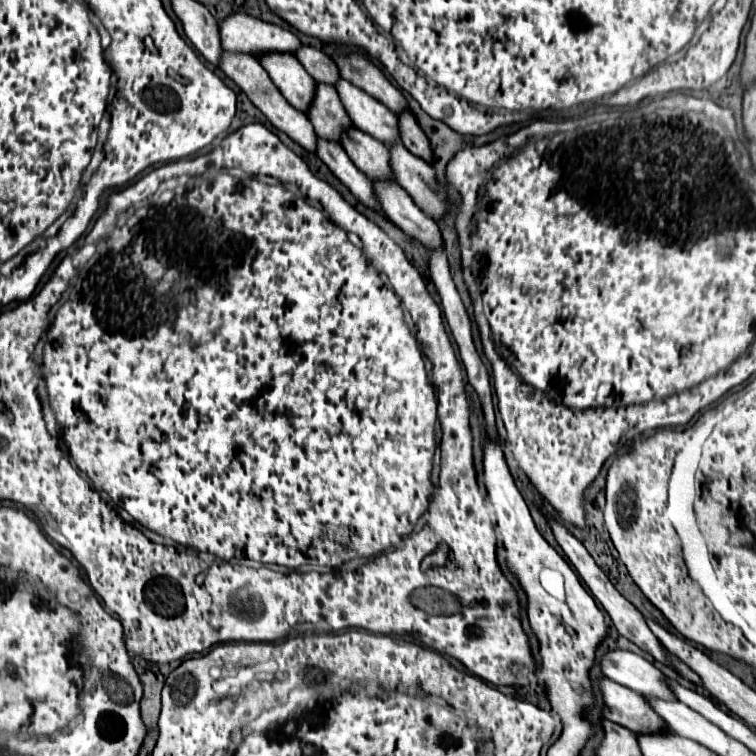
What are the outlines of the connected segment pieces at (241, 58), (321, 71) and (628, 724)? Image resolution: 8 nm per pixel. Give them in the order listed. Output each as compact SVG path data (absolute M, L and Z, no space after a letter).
M223 52L223 58L221 58L221 64L219 68L247 94L247 98L267 116L267 120L281 132L285 132L293 142L297 142L299 146L303 146L307 152L315 152L317 150L317 134L313 130L313 124L309 122L309 118L295 110L285 98L283 94L277 90L277 86L273 84L273 80L269 78L269 74L265 72L265 68L253 58L253 56L247 56L247 54L229 54L229 52Z
M303 46L303 48L297 50L295 56L297 56L297 60L305 66L305 70L307 70L317 82L321 82L321 84L331 84L331 86L335 86L337 80L341 78L337 64L335 64L331 58L327 58L327 56L325 56L321 50L317 50L317 48Z
M601 680L601 692L605 696L605 710L603 716L621 724L635 734L659 734L665 732L667 722L649 706L645 696L609 680Z

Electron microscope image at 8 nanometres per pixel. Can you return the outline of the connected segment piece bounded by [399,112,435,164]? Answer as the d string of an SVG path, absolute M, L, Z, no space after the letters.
M405 112L405 114L399 114L399 126L401 126L401 138L403 138L403 144L405 148L415 154L417 158L425 160L425 162L433 162L435 156L433 156L433 150L431 150L431 144L429 144L429 138L425 136L425 132L419 128L415 116L411 112Z

